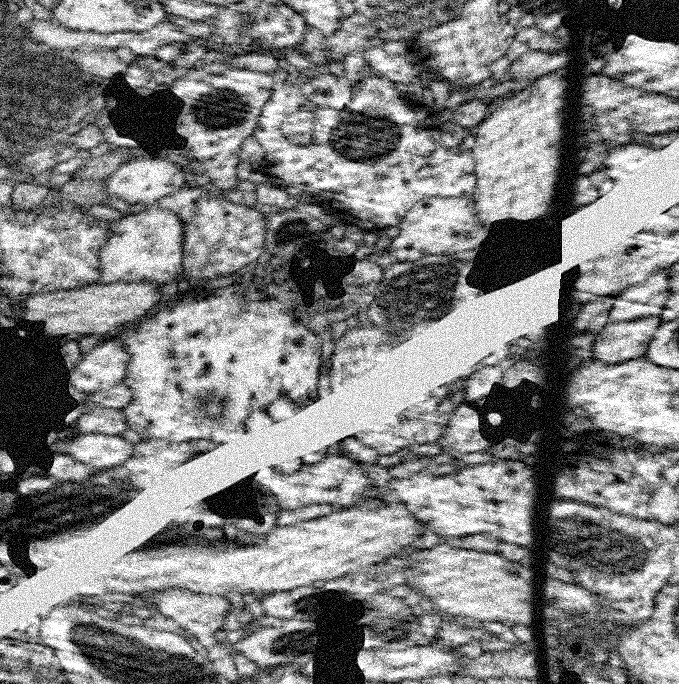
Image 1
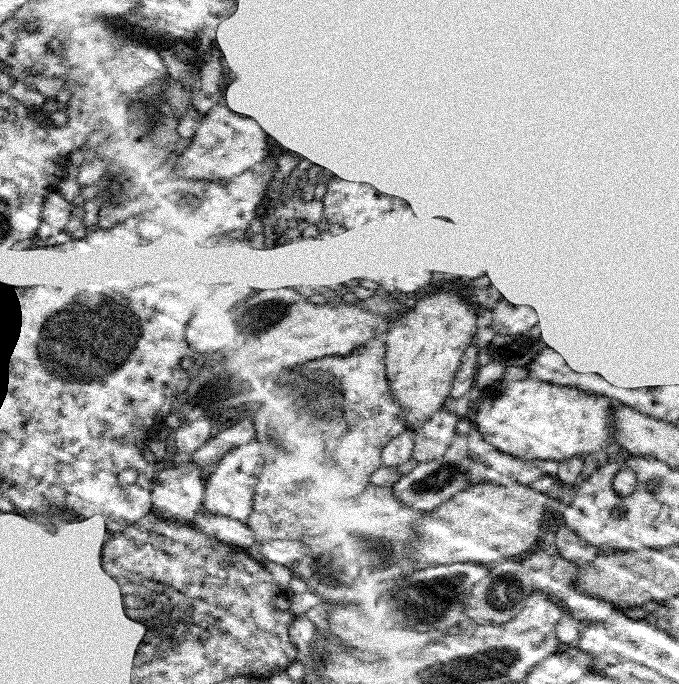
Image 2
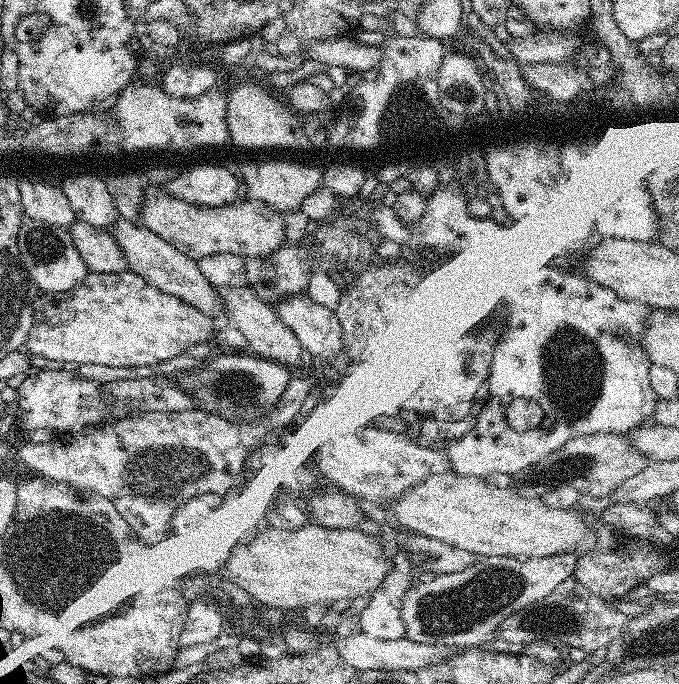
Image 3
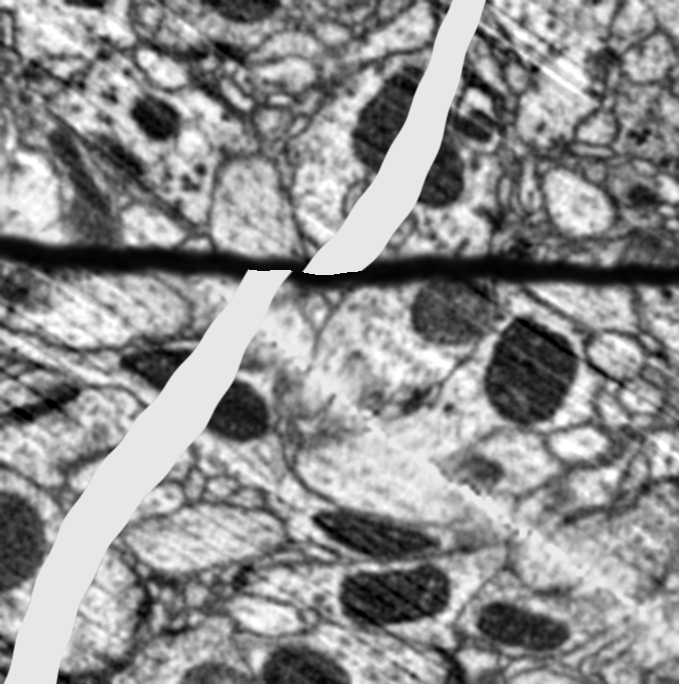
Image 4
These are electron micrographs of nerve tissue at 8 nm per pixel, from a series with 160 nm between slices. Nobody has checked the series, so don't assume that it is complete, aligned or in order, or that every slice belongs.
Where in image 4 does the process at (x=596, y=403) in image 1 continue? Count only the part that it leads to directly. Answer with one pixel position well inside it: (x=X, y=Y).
(x=77, y=301)

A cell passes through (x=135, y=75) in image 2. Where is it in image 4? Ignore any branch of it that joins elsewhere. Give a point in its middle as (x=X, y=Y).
(x=651, y=60)

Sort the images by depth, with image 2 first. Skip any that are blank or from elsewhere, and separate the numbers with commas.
2, 4, 3, 1

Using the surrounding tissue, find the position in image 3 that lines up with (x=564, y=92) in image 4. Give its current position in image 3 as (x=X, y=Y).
(x=547, y=56)

